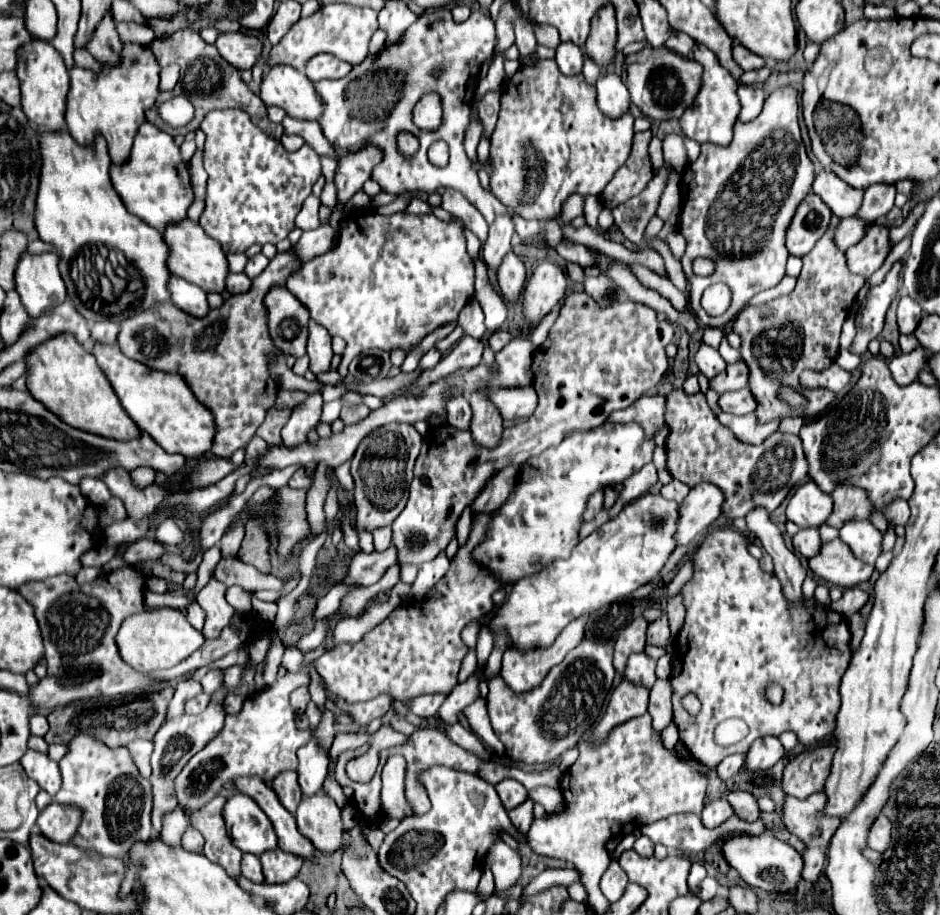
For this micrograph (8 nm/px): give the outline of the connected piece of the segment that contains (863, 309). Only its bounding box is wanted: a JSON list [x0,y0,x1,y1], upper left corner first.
[850,262,902,354]

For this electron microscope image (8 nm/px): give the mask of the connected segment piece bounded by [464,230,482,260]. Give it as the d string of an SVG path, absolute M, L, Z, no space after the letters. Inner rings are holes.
M464 230L464 232L466 232L466 240L468 240L468 254L472 256L472 260L478 260L482 244L480 244L480 240L472 232L468 232L468 230Z

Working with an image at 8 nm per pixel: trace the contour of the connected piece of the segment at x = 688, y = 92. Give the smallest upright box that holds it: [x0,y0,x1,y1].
[626,46,702,120]

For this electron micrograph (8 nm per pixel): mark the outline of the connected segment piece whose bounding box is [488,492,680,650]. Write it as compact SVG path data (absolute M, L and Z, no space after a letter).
M652 492L624 506L618 518L602 524L580 540L568 560L552 560L542 572L514 582L510 596L488 622L488 628L492 632L506 628L512 646L520 650L550 646L560 630L574 618L626 599L630 592L656 578L674 552L678 508L678 502Z

